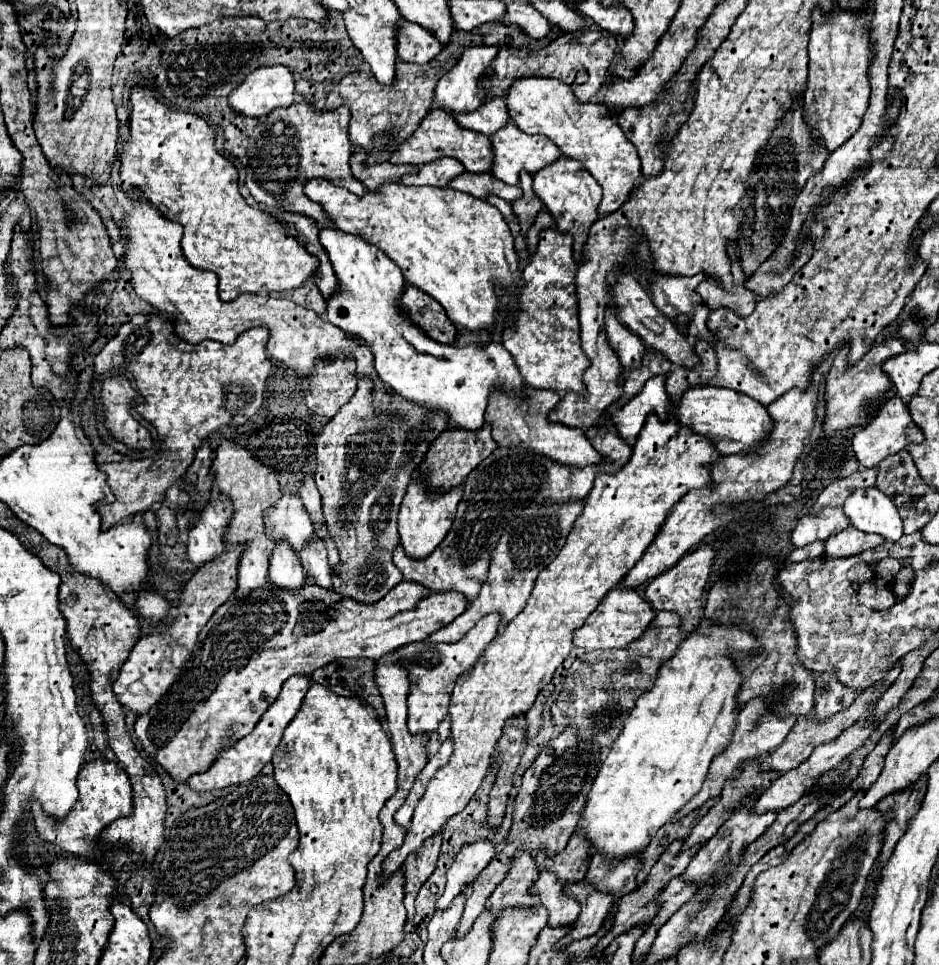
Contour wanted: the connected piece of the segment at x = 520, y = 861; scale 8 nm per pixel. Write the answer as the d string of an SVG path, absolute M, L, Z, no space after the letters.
M520 848L510 868L510 874L506 874L506 878L496 886L496 890L488 900L490 912L498 914L508 906L524 906L528 890L536 878L538 878L538 870L532 852Z

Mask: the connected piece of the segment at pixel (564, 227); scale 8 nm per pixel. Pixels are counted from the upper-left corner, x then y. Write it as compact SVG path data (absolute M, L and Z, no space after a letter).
M560 156L552 164L534 172L532 180L534 180L532 186L534 186L536 196L544 202L544 206L554 216L554 220L558 224L558 230L572 234L572 238L574 238L574 258L578 262L582 262L582 248L586 244L590 224L594 224L598 220L598 204L602 200L600 184L592 178L592 174L588 174L588 170L584 170L584 166L580 166L580 162L576 162L568 156Z

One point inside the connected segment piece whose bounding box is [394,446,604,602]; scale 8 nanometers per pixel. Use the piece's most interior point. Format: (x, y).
(510, 476)

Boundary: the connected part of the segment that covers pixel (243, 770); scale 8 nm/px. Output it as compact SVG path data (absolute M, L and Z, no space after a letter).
M292 676L284 682L282 692L278 694L276 702L268 708L268 712L262 716L262 720L256 724L256 728L244 736L242 740L234 742L230 748L222 750L222 754L218 756L218 760L204 772L204 774L194 774L188 778L188 784L192 790L198 792L208 792L208 790L222 790L226 786L232 784L242 784L246 780L252 780L254 776L260 774L260 770L272 760L272 754L276 750L276 746L280 744L280 738L286 730L286 726L292 722L292 718L296 716L298 708L302 706L304 694L310 686L310 678L308 676Z

